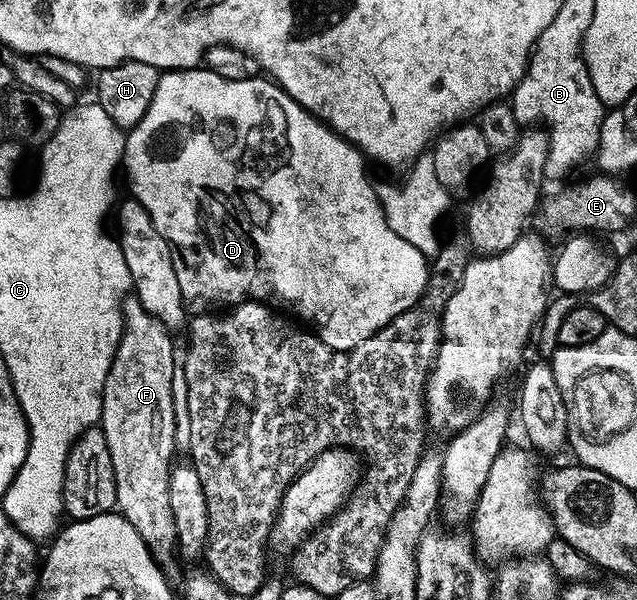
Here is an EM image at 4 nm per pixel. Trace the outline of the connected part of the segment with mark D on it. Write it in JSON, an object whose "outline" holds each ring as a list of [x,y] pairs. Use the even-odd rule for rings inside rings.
{"outline":[[[198,66],[195,68],[175,68],[161,72],[159,82],[155,86],[155,98],[151,98],[151,106],[147,110],[147,114],[143,114],[143,118],[139,118],[139,122],[134,128],[128,129],[125,138],[125,155],[123,157],[123,168],[129,171],[129,188],[132,199],[138,200],[147,212],[151,214],[151,222],[159,230],[159,234],[163,234],[163,238],[174,249],[173,265],[175,266],[175,274],[179,278],[179,290],[183,290],[183,298],[185,299],[185,307],[190,313],[205,314],[210,309],[217,310],[220,304],[229,304],[225,306],[236,306],[246,302],[260,302],[272,306],[274,309],[280,310],[282,313],[288,314],[290,317],[296,318],[298,321],[304,322],[306,325],[315,329],[315,335],[327,345],[328,348],[334,348],[337,352],[349,352],[355,346],[359,346],[363,342],[367,342],[367,338],[371,338],[379,330],[383,330],[383,326],[387,326],[395,318],[399,318],[399,314],[404,312],[412,312],[418,307],[423,290],[427,286],[427,278],[431,271],[430,261],[419,251],[415,250],[415,246],[411,246],[411,242],[406,242],[403,238],[399,238],[399,234],[395,234],[395,230],[391,230],[391,226],[387,226],[387,218],[383,214],[383,206],[377,197],[377,190],[374,181],[369,181],[369,176],[365,173],[366,157],[362,156],[349,140],[334,132],[328,123],[316,120],[309,111],[299,106],[299,102],[295,102],[289,97],[276,82],[268,78],[254,78],[252,80],[224,80],[219,78],[219,74],[215,74],[209,68]]]}

